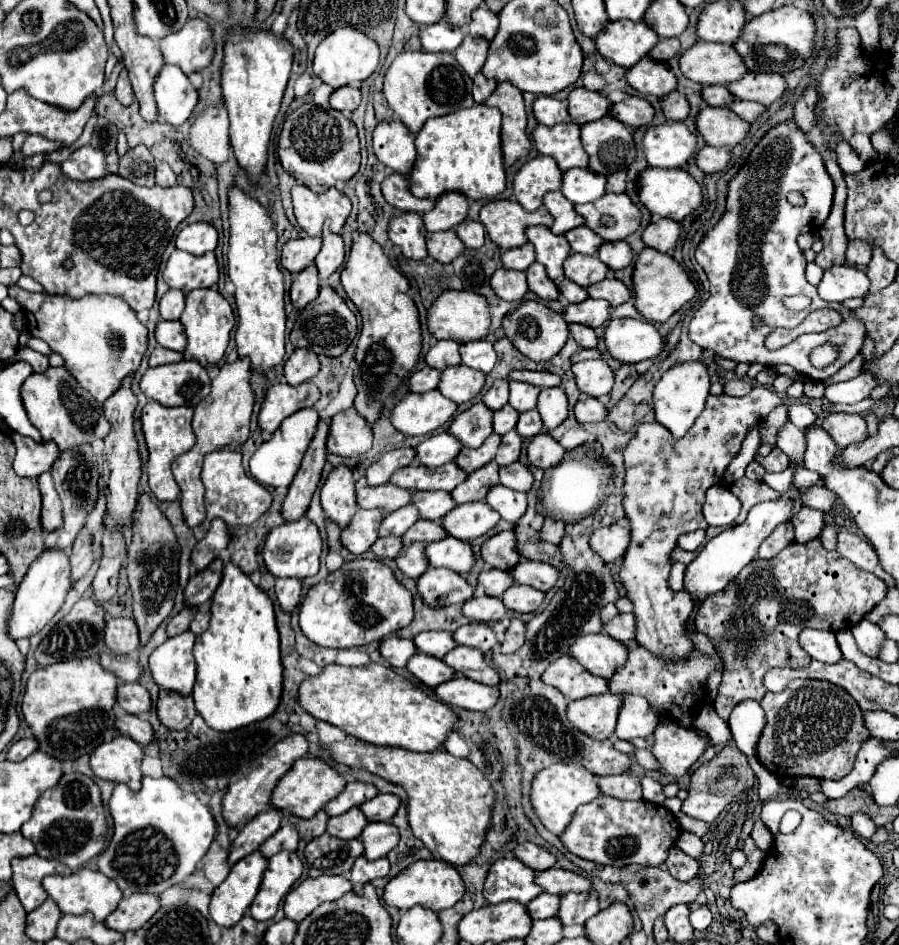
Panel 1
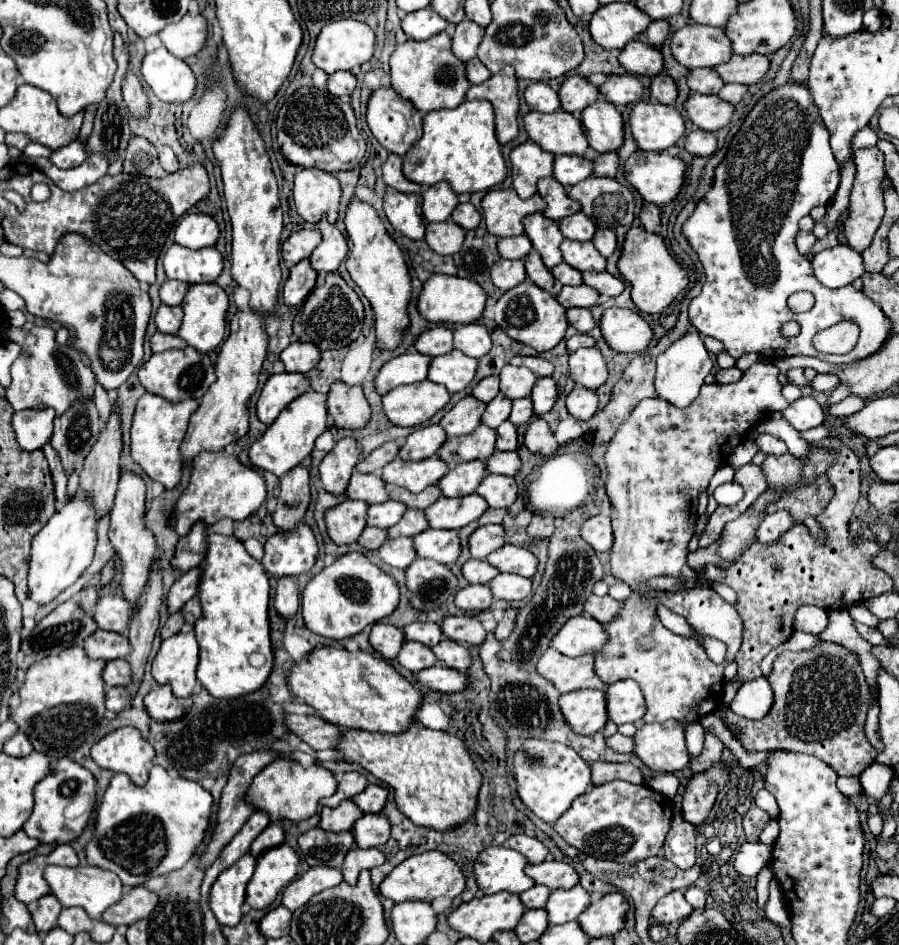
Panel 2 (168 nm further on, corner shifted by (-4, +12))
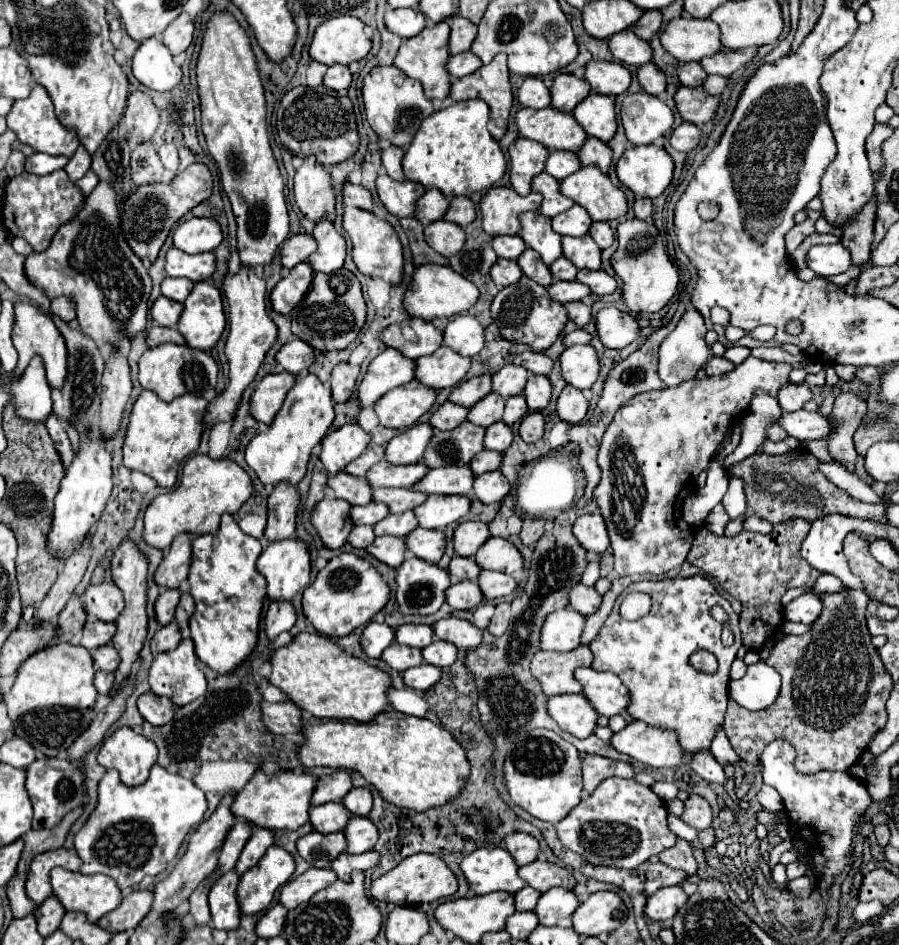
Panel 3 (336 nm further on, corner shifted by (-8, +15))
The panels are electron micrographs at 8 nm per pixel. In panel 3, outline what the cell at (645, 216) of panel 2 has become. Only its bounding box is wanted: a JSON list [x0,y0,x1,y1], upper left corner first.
[632,197,652,221]

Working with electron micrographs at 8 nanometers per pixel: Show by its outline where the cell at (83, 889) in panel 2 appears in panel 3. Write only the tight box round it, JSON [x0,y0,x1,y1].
[50,867,122,923]

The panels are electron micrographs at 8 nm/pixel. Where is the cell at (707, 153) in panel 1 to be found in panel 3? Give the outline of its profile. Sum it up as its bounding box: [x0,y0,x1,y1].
[670,123,700,151]

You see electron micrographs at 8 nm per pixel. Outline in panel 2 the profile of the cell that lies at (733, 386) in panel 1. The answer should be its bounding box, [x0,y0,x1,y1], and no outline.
[716,366,742,384]

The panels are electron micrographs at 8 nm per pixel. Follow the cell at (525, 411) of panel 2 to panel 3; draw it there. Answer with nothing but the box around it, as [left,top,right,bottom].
[504,395,528,425]

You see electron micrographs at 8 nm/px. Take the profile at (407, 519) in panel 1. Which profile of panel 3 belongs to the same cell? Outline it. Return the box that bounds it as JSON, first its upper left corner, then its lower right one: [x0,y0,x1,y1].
[350,503,388,525]

